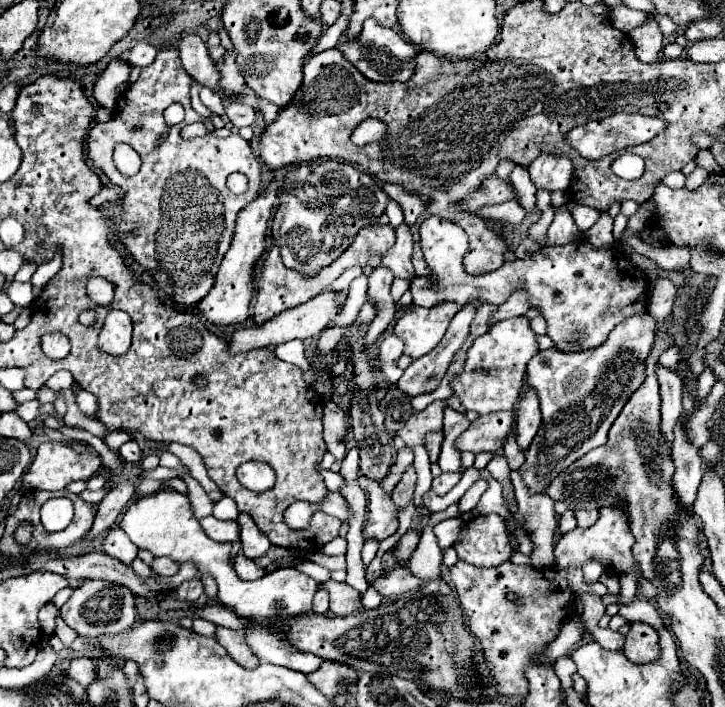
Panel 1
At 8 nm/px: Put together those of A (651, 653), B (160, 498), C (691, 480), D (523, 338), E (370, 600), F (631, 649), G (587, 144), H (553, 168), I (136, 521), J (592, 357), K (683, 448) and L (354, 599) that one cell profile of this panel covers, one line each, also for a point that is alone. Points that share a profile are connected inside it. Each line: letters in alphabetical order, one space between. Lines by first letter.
A F
B I
C K
D
E
G
H
J
L

